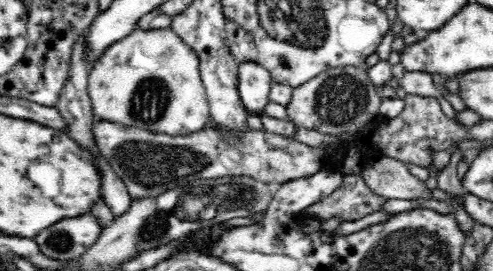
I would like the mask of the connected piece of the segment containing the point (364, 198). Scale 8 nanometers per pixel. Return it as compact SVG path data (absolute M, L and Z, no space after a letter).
M361 174L346 176L344 183L334 193L331 193L320 203L311 206L307 217L326 221L333 215L345 221L356 221L364 215L378 212L386 201L376 195L362 180Z

